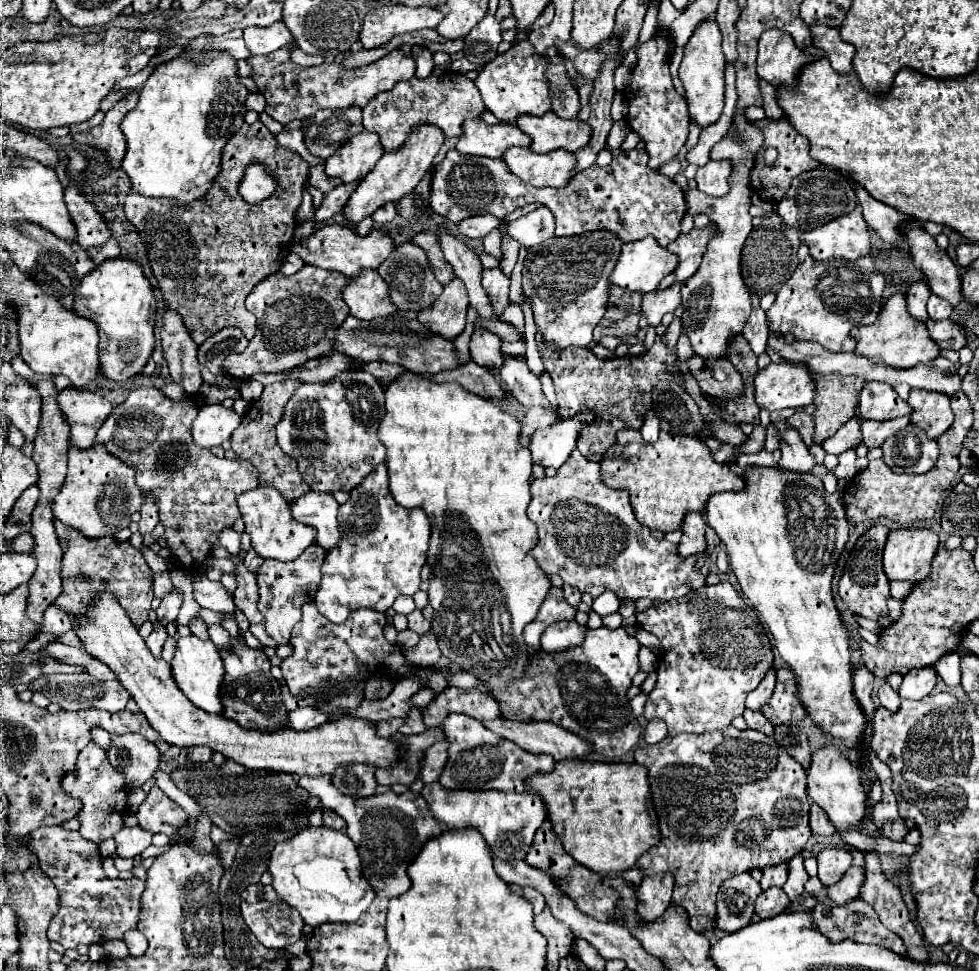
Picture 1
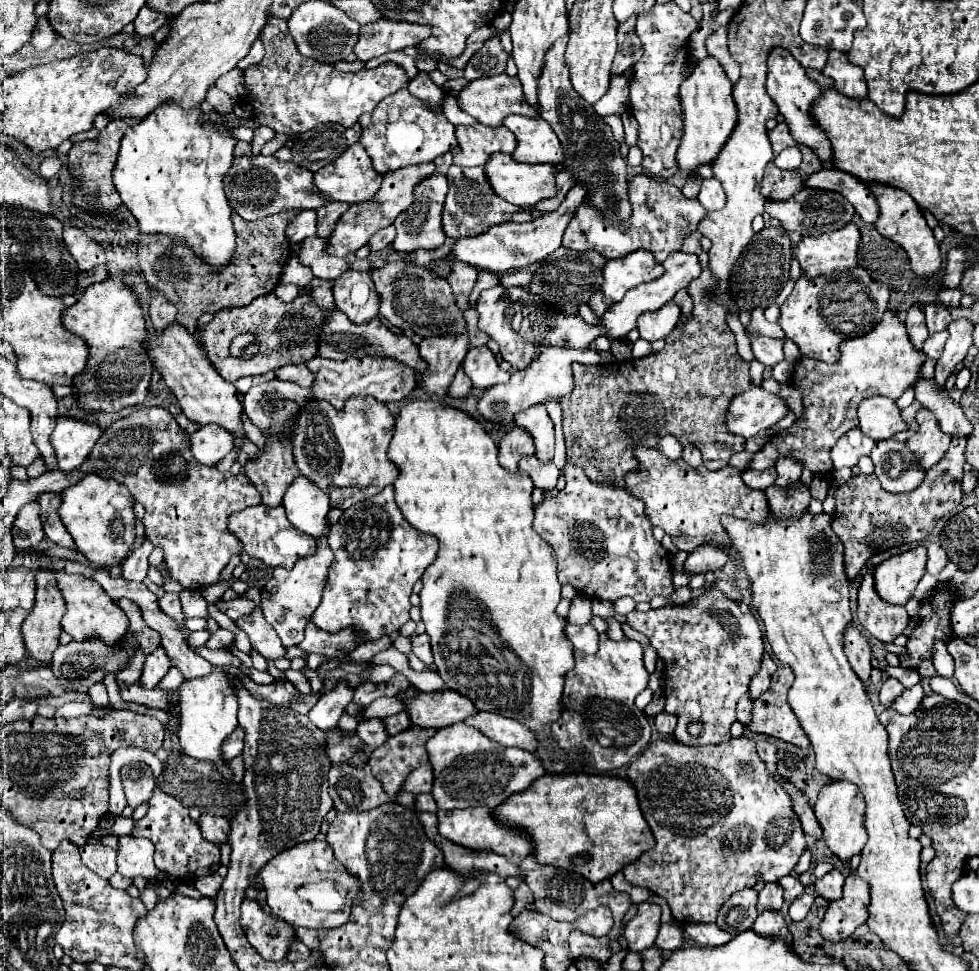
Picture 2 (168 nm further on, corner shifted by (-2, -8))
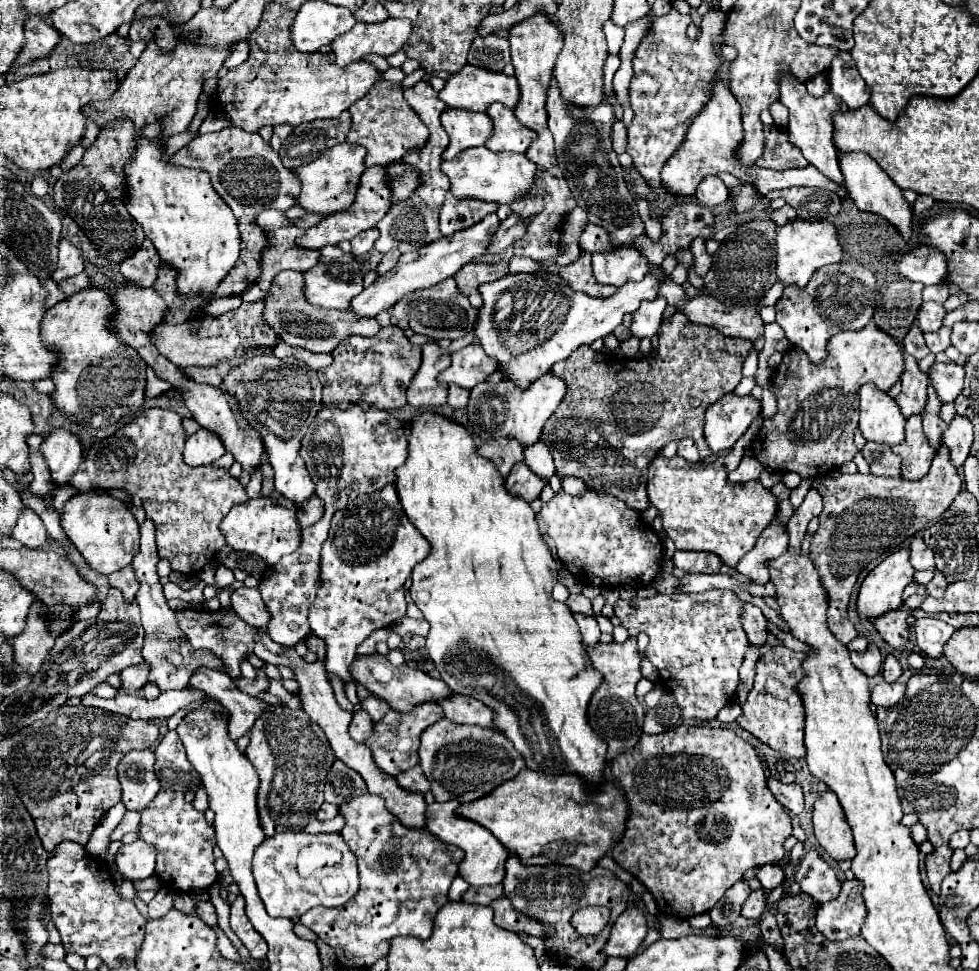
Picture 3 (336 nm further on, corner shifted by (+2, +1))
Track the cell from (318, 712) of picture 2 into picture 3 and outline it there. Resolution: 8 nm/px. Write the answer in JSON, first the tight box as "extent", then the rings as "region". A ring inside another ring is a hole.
{"extent":[309,485,429,683],"region":[[[395,485],[385,487],[383,491],[369,493],[357,497],[357,501],[349,503],[347,509],[337,511],[331,521],[329,539],[321,551],[321,573],[319,573],[319,591],[309,609],[309,625],[311,631],[321,637],[327,645],[327,673],[339,675],[345,683],[349,679],[349,663],[357,655],[357,647],[367,639],[375,629],[389,627],[405,617],[405,593],[403,583],[411,575],[411,569],[423,561],[429,553],[429,545],[421,533],[411,525],[405,517],[405,511],[399,503]]]}

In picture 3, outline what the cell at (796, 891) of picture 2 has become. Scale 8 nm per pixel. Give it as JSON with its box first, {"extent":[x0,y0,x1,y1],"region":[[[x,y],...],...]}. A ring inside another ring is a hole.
{"extent":[755,865,785,889],"region":[[[761,865],[761,867],[757,867],[755,877],[761,881],[761,885],[765,889],[775,889],[785,881],[785,875],[783,875],[781,867],[777,867],[777,865]]]}

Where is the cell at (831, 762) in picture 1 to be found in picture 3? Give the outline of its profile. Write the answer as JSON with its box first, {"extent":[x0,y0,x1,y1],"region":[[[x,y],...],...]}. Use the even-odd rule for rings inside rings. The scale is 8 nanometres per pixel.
{"extent":[813,791,855,863],"region":[[[825,791],[817,797],[813,809],[813,829],[819,845],[837,863],[855,857],[855,843],[845,813],[837,801],[837,795]]]}

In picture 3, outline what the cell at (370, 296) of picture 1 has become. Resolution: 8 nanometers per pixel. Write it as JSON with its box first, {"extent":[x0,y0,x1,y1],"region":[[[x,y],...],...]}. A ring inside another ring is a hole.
{"extent":[303,245,363,311],"region":[[[333,245],[319,249],[319,263],[307,269],[303,275],[305,275],[305,287],[303,287],[305,299],[317,307],[347,311],[349,301],[363,291],[361,265],[355,261],[351,253],[343,253],[339,247],[333,247]]]}

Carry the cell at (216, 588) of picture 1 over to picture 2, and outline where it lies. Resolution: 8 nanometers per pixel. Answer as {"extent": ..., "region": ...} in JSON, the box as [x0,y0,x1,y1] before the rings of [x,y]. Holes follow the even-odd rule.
{"extent":[215,598,253,620],"region":[[[235,598],[235,600],[217,600],[215,602],[215,606],[221,610],[221,612],[225,612],[231,620],[237,620],[239,616],[243,616],[243,614],[249,614],[251,610],[253,610],[253,602],[249,602],[249,600],[245,600],[245,598]]]}

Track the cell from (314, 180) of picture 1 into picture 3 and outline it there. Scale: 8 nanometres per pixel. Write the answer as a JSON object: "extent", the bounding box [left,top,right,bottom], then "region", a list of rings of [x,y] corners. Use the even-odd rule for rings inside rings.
{"extent":[169,127,301,219],"region":[[[233,127],[217,133],[197,135],[191,143],[179,149],[169,163],[207,171],[213,189],[233,209],[237,219],[255,217],[265,209],[287,211],[293,207],[293,193],[301,189],[301,185],[293,181],[293,171],[281,165],[279,155],[269,147],[269,143],[265,143],[257,133],[241,133],[241,129]]]}

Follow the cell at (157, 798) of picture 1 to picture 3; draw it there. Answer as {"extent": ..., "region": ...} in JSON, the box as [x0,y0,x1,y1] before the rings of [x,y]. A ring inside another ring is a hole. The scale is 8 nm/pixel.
{"extent":[139,789,219,893],"region":[[[161,789],[157,797],[141,813],[139,835],[143,841],[151,843],[157,851],[155,875],[171,887],[175,893],[205,891],[219,881],[213,865],[215,829],[205,821],[205,815],[185,801],[181,791]]]}

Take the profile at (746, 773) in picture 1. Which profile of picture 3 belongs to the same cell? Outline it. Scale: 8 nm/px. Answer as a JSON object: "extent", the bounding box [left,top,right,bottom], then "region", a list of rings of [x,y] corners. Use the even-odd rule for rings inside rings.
{"extent":[611,725,791,919],"region":[[[679,725],[659,735],[643,733],[633,749],[623,751],[611,761],[611,771],[629,803],[627,829],[639,833],[623,835],[611,855],[653,893],[661,913],[673,909],[673,915],[681,919],[705,913],[747,869],[777,863],[785,855],[783,841],[791,835],[791,817],[769,791],[755,749],[731,729]]]}

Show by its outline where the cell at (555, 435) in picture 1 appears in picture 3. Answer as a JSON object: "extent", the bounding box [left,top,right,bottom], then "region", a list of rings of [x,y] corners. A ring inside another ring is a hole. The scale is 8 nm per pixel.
{"extent":[505,461,545,503],"region":[[[523,461],[517,463],[511,469],[509,477],[505,479],[505,489],[515,497],[525,499],[527,503],[537,499],[543,487],[545,487],[545,483],[537,481],[537,477],[533,477],[533,473],[529,473],[529,467]]]}

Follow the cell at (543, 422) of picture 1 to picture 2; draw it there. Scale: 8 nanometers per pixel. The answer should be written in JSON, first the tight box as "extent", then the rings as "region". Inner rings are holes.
{"extent":[499,426,533,472],"region":[[[515,426],[501,442],[499,442],[499,462],[509,472],[517,472],[517,462],[521,456],[533,454],[533,438],[521,426]]]}

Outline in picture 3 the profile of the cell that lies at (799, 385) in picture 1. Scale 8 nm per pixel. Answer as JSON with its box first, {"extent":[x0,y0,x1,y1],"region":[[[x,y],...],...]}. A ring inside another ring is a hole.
{"extent":[703,393,761,455],"region":[[[729,393],[729,397],[723,397],[721,401],[709,405],[703,435],[713,455],[731,449],[759,413],[761,403],[751,395],[737,397]]]}

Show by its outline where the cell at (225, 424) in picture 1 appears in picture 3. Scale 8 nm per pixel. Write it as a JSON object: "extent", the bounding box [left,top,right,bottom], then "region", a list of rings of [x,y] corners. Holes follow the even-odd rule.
{"extent":[183,429,225,467],"region":[[[199,429],[195,435],[187,437],[183,461],[193,467],[211,465],[219,457],[223,457],[223,453],[225,453],[225,447],[221,445],[221,441],[217,441],[213,433],[205,433],[205,429]]]}

